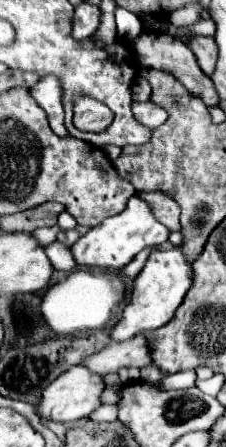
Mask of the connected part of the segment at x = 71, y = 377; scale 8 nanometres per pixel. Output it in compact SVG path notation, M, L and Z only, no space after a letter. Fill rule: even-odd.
M71 366L65 374L61 374L49 388L45 388L39 404L37 404L37 414L45 420L55 420L55 422L75 422L81 418L89 418L99 406L101 406L101 394L105 390L103 374L91 372L85 366Z

